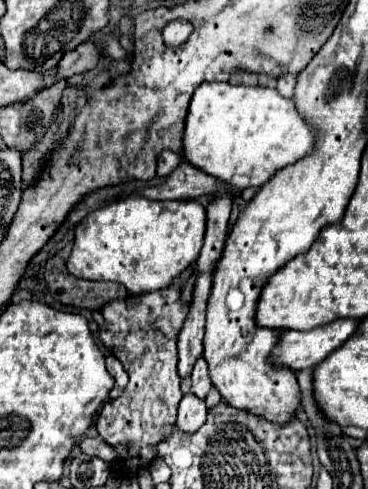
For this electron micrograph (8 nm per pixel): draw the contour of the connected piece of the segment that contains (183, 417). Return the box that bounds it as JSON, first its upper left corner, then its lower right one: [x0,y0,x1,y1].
[178,393,206,431]

